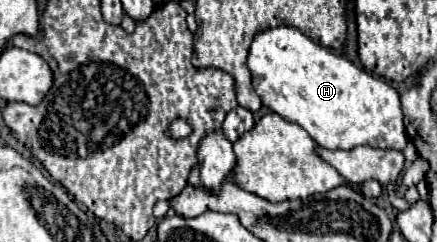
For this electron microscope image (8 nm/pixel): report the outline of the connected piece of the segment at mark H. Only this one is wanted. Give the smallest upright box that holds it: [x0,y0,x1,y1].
[248,26,408,152]

